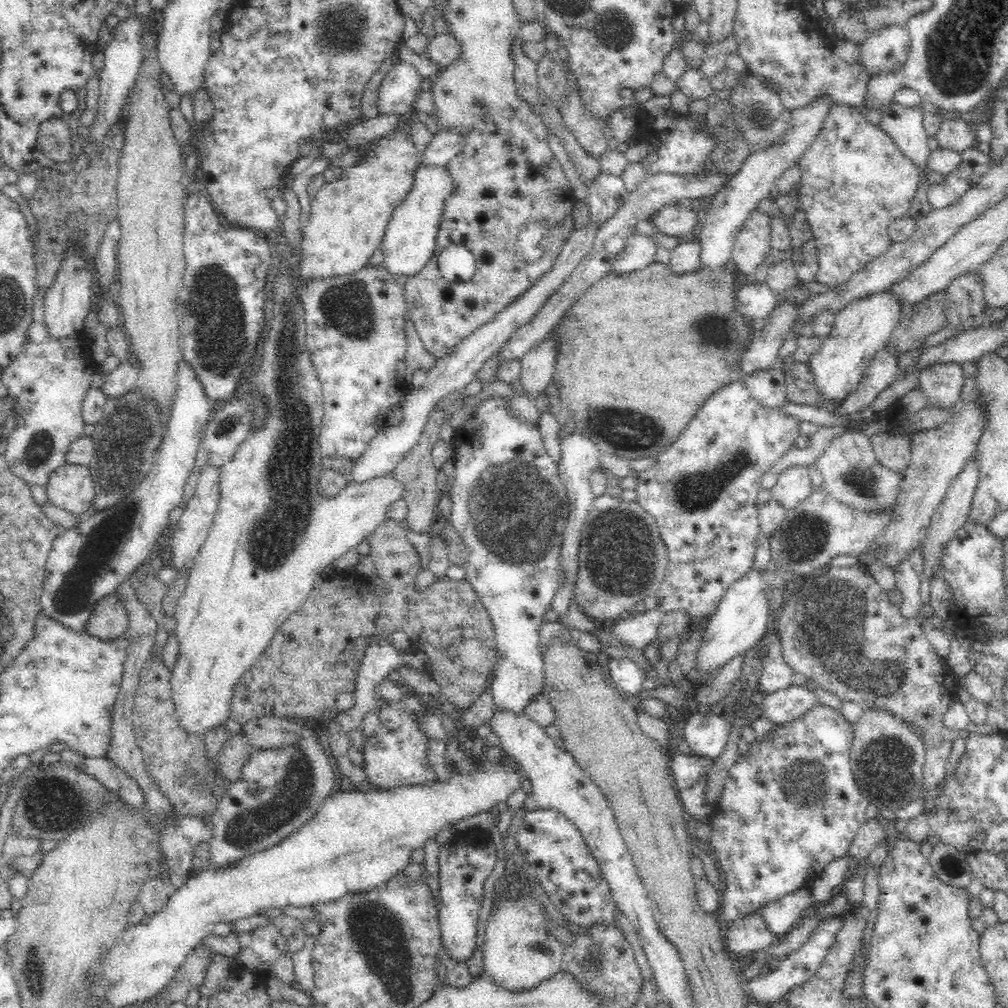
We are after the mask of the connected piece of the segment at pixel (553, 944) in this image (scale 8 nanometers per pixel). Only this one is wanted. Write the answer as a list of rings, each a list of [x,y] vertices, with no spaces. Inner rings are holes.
[[[524,901],[518,905],[518,903],[509,903],[508,905],[504,906],[504,910],[501,910],[501,912],[496,912],[494,914],[491,914],[489,917],[488,925],[486,926],[486,938],[485,943],[482,946],[482,959],[483,961],[483,974],[489,978],[497,988],[501,988],[502,990],[505,990],[506,992],[519,992],[520,994],[526,994],[526,992],[532,992],[534,988],[538,988],[540,984],[544,984],[544,982],[548,982],[550,978],[554,978],[554,976],[557,976],[558,973],[561,972],[561,964],[562,964],[562,944],[560,942],[556,941],[552,936],[550,936],[547,932],[547,929],[544,927],[544,923],[542,923],[542,918],[544,918],[544,915],[542,915],[542,911],[532,903],[532,901],[527,901],[524,903]]]

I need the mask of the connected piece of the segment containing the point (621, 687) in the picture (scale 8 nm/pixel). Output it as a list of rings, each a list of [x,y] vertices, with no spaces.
[[[628,658],[608,659],[609,684],[617,688],[621,694],[626,694],[629,699],[640,696],[643,689],[645,676],[643,671]]]

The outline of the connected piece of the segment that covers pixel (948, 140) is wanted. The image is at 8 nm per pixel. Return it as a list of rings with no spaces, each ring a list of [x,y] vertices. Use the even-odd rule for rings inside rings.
[[[959,119],[942,120],[940,130],[938,130],[938,142],[940,147],[948,148],[961,153],[978,144],[976,127],[970,122]]]

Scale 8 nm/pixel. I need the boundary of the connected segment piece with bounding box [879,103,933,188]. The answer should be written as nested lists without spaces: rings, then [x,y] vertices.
[[[891,103],[886,112],[880,113],[882,130],[885,130],[896,141],[902,154],[914,165],[918,184],[930,188],[930,154],[929,136],[924,132],[921,123],[920,107],[902,108]]]

